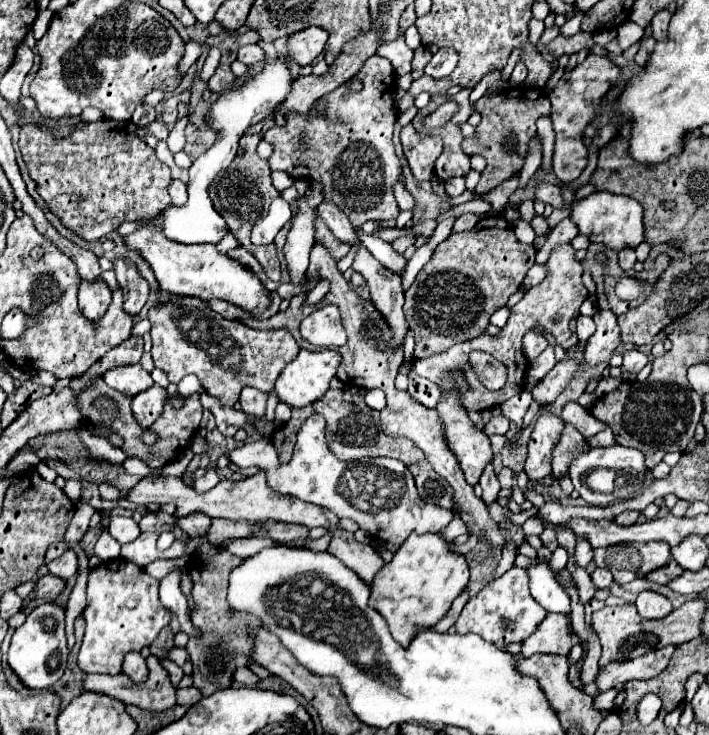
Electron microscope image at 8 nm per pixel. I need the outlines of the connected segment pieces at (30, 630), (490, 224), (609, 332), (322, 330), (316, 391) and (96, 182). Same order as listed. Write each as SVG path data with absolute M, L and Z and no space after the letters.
M42 604L34 608L28 614L26 622L12 634L8 664L26 688L44 690L60 680L60 676L66 670L66 662L68 662L68 648L64 636L64 610L54 604Z
M504 216L480 218L480 222L472 230L450 234L444 242L440 242L430 262L418 272L414 284L406 292L404 314L416 340L414 356L428 358L434 352L446 352L450 346L458 342L466 342L484 334L486 326L490 324L492 312L506 306L508 296L520 288L524 274L534 266L534 256L536 256L534 246L520 244L514 236L512 224L506 222Z
M599 310L593 316L593 320L596 331L588 339L585 349L585 359L590 366L606 362L620 344L620 328L614 312Z
M324 306L306 316L300 324L300 334L314 346L330 348L342 346L346 340L344 326L340 324L340 314L336 306Z
M300 350L296 360L292 364L288 364L288 368L284 368L284 372L276 380L274 394L276 394L278 402L288 404L290 408L304 408L308 404L314 404L316 400L320 400L326 394L330 380L334 378L338 366L340 366L340 354L334 350L320 350L320 352Z
M102 120L102 122L80 122L70 138L52 138L40 128L20 128L20 152L28 168L30 178L36 182L36 190L48 208L60 218L60 222L84 238L86 242L96 242L110 232L114 232L126 220L144 220L160 214L170 206L168 186L172 182L170 168L162 164L154 150L142 142L136 134L136 124L128 124L128 132L116 130L122 123Z

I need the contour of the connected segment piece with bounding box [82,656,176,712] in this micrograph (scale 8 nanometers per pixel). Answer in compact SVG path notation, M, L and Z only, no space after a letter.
M156 656L148 658L148 680L144 684L136 684L128 680L128 676L94 676L86 674L82 680L82 688L98 694L106 694L124 704L134 704L138 708L150 712L162 712L176 706L176 690L168 680L168 672L160 666Z

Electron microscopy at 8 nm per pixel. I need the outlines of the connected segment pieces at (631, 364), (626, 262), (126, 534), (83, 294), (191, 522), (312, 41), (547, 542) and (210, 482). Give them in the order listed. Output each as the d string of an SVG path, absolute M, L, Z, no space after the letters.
M634 348L634 350L628 350L624 352L624 362L622 362L622 372L632 372L632 374L638 374L645 365L648 363L648 357L640 350Z
M626 248L622 254L618 252L618 264L620 264L620 268L622 268L624 272L632 270L634 264L636 264L636 254L634 254L634 250L628 250L628 248Z
M118 516L118 518L112 518L112 520L110 520L108 532L110 532L118 542L124 544L130 542L130 540L135 540L140 534L140 529L132 518Z
M84 282L80 284L80 290L78 290L80 312L88 320L92 320L92 322L100 320L106 314L110 300L112 300L112 294L110 294L106 282L104 284L84 284Z
M194 512L176 520L177 527L182 529L189 538L206 536L211 524L211 518L202 512Z
M304 28L296 34L292 34L290 42L288 42L288 58L300 66L312 64L326 46L328 40L328 32L324 32L324 28Z
M544 528L544 532L540 534L540 540L550 550L556 550L558 548L558 538L556 538L556 530L554 528Z
M208 468L206 474L194 482L194 488L196 488L196 492L204 494L206 490L214 488L214 484L216 484L218 480L220 480L220 478L218 478L218 474L216 474L216 468Z

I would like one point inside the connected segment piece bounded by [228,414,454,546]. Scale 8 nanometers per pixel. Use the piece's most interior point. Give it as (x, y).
(380, 495)

